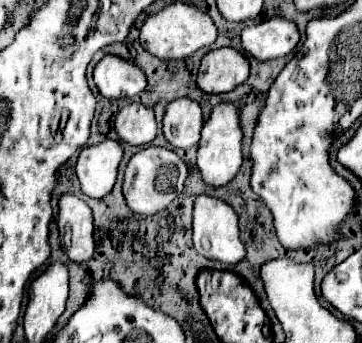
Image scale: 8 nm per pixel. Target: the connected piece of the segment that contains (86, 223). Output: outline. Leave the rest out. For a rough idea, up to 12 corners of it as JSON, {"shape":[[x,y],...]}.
{"shape":[[62,195],[60,241],[76,263],[96,247],[92,209]]}

